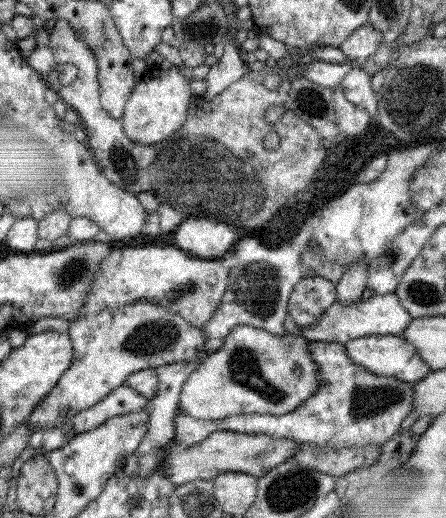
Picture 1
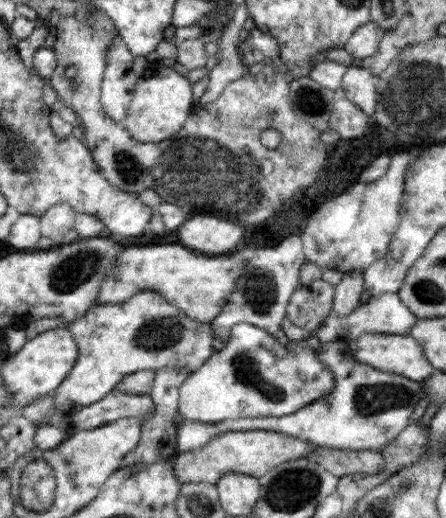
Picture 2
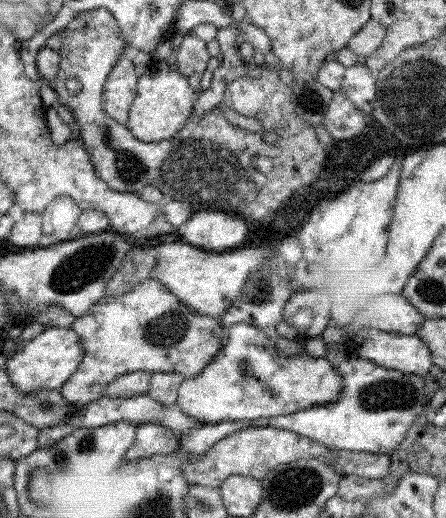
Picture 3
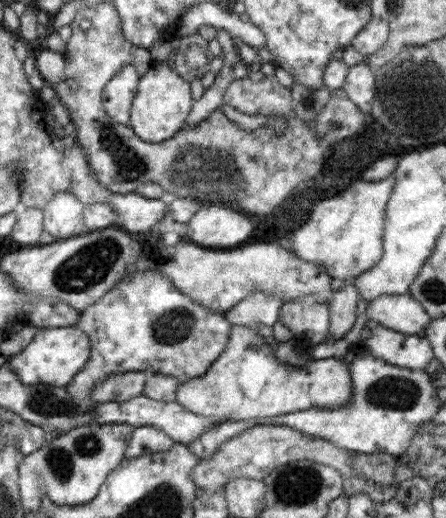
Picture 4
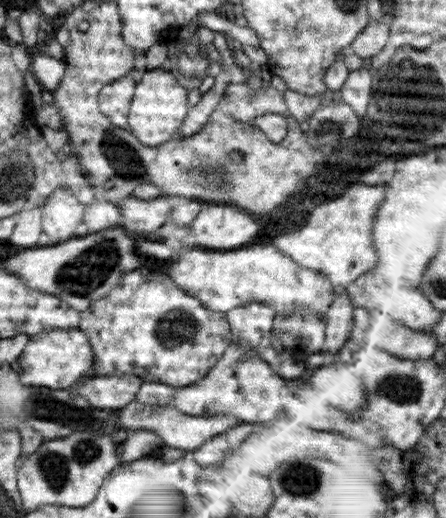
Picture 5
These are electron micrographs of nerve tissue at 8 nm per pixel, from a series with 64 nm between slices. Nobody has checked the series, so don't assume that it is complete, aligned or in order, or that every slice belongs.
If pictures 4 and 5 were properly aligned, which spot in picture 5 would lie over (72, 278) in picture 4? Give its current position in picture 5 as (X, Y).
(69, 282)

